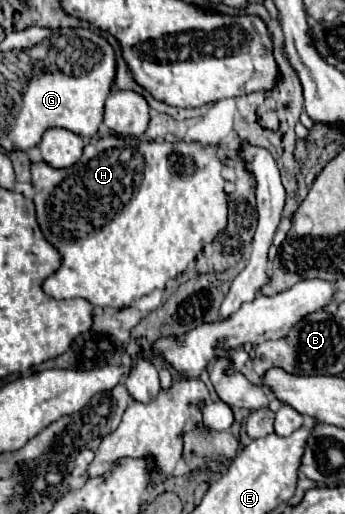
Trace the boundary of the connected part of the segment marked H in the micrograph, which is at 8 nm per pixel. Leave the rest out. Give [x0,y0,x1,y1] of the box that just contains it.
[32,136,228,308]

